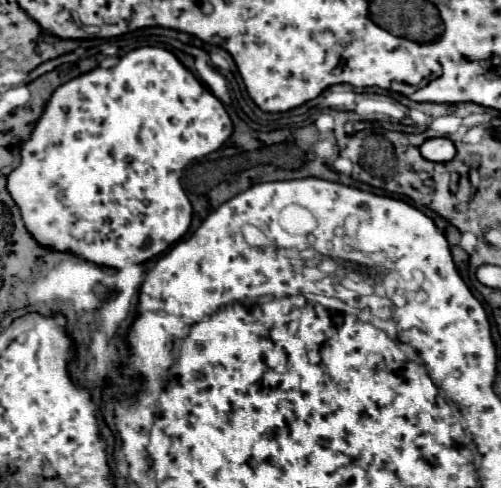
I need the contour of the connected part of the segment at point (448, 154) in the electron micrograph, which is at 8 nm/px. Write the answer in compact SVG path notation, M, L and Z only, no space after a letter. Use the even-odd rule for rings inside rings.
M437 137L437 139L427 139L421 147L421 155L429 161L435 163L445 163L455 157L455 145L447 137Z

